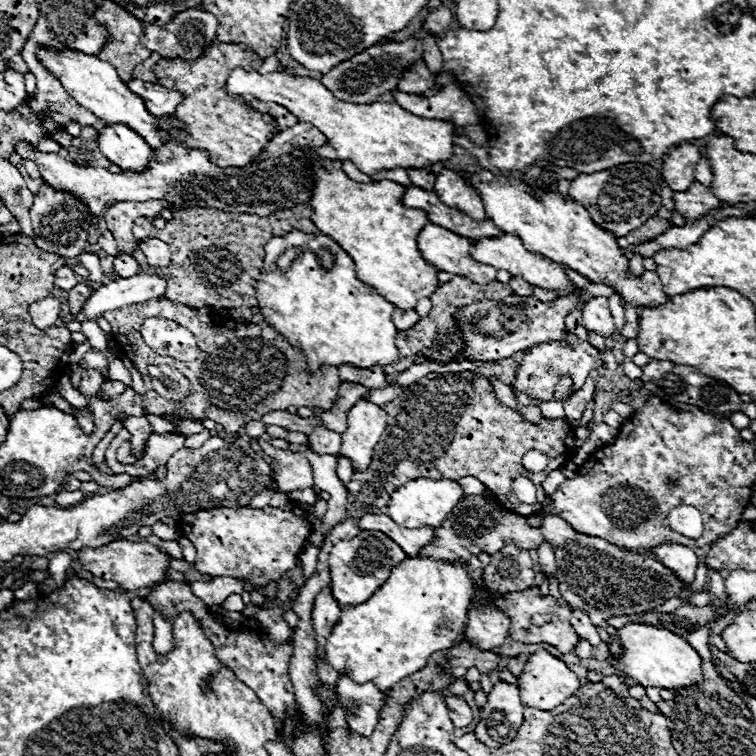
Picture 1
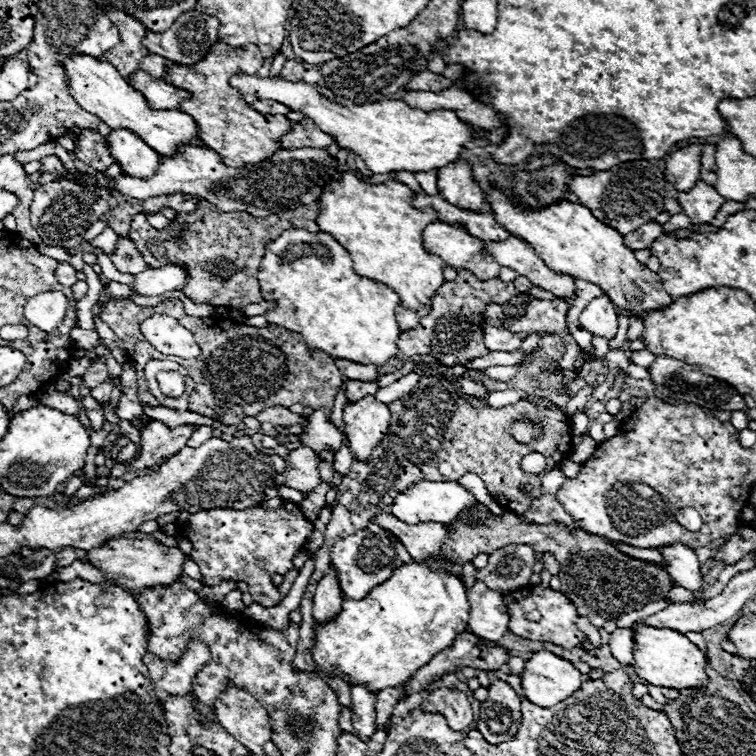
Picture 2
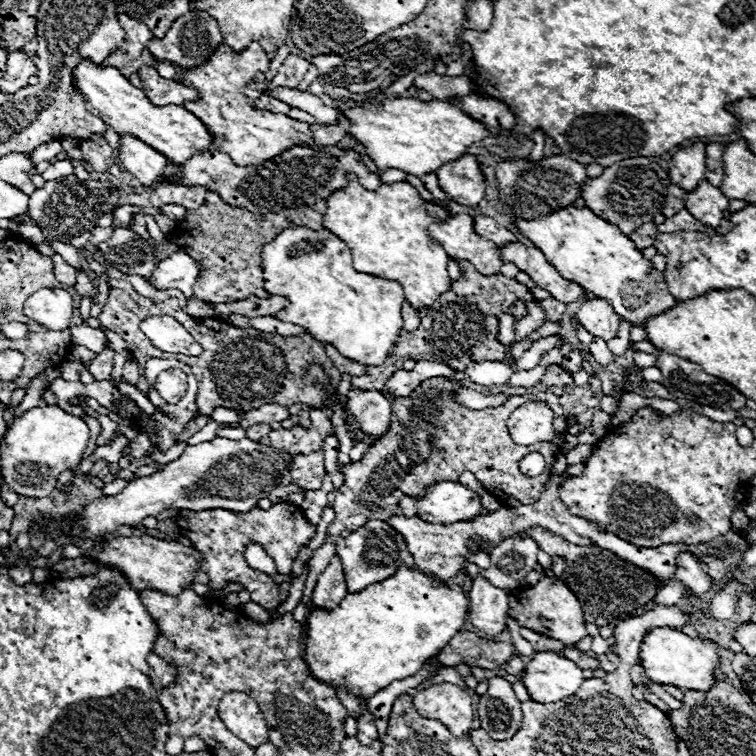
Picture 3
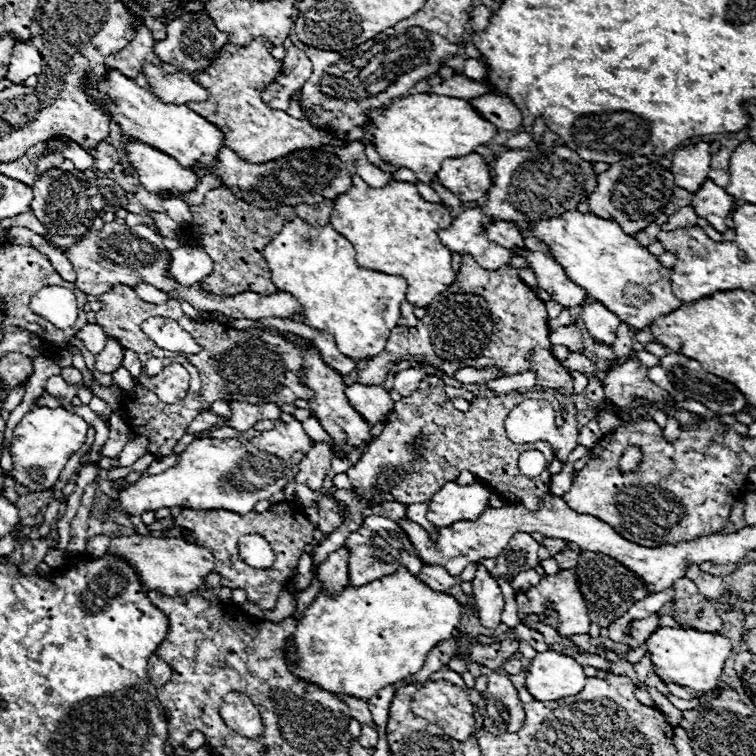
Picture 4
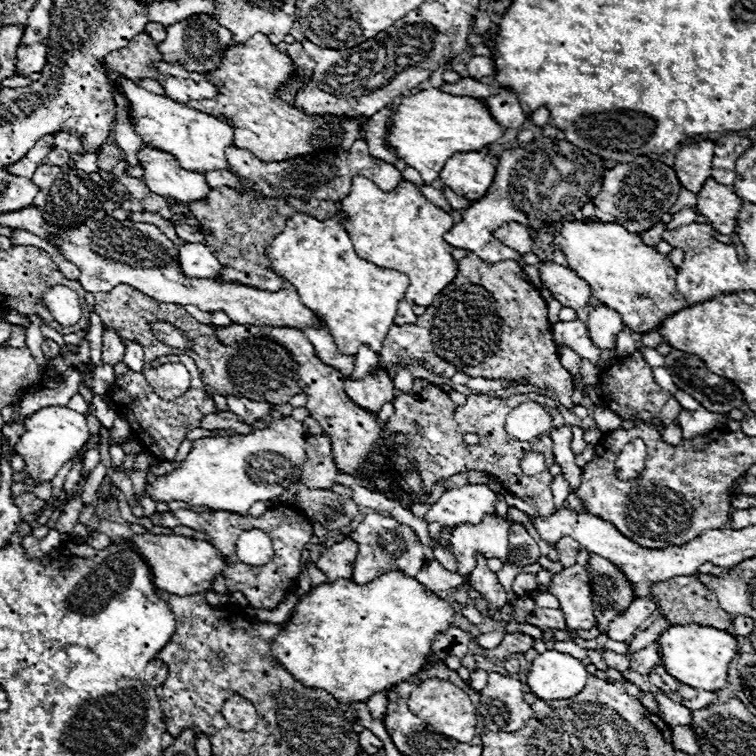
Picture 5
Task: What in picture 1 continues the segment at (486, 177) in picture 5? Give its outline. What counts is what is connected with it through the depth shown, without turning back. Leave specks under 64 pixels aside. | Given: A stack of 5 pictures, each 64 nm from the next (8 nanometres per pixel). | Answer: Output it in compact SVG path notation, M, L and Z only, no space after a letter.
M444 168L434 182L434 192L442 198L442 202L446 206L458 208L460 212L464 212L476 220L486 218L480 194L466 182L462 170Z

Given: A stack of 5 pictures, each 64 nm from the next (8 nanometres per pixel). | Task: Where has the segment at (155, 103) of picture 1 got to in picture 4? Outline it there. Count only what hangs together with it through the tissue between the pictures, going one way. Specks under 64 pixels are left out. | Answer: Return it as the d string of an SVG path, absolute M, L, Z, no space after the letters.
M146 64L144 74L150 86L154 88L154 94L162 102L186 104L186 102L202 102L210 96L208 90L194 80L194 74L184 74L180 70L174 74L164 74L164 70L154 64Z

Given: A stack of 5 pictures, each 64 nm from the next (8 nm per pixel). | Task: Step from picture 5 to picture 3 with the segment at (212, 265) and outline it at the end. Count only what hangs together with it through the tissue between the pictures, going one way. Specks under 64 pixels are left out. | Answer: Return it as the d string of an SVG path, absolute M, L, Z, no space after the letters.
M174 252L154 270L150 284L156 288L178 288L188 298L194 294L192 286L202 272L202 262L196 262L186 252Z

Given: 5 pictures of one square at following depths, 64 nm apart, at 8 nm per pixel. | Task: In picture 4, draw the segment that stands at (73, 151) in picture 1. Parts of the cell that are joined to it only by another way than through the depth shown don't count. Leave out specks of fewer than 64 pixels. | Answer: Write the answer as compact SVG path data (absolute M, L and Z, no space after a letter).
M102 142L102 146L96 146L96 150L90 152L96 160L96 170L100 172L110 172L114 164L120 162L120 154L114 146L110 146L108 142Z

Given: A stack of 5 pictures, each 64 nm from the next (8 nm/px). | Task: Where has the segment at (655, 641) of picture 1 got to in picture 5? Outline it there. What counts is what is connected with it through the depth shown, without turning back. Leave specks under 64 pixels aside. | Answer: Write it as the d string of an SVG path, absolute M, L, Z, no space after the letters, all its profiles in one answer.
M686 624L686 626L670 626L660 638L660 658L670 676L678 678L682 684L688 684L696 690L720 690L728 684L728 666L738 656L738 644L732 634L718 628Z

